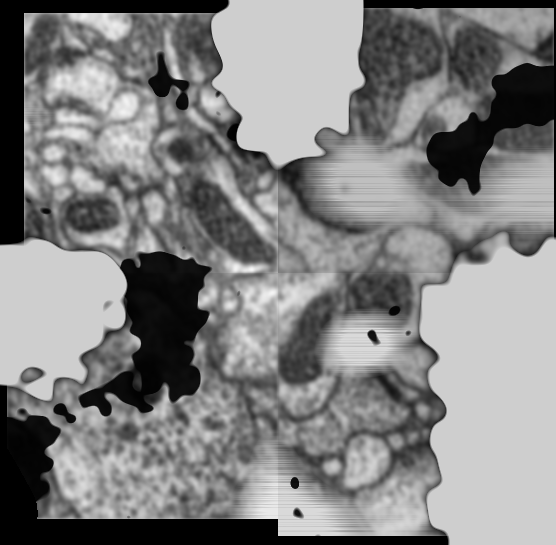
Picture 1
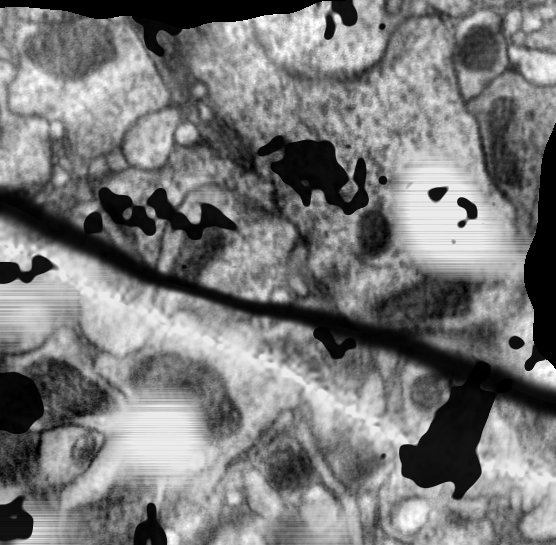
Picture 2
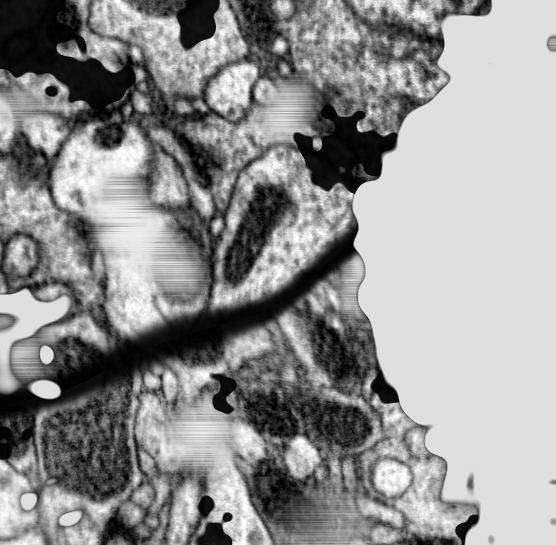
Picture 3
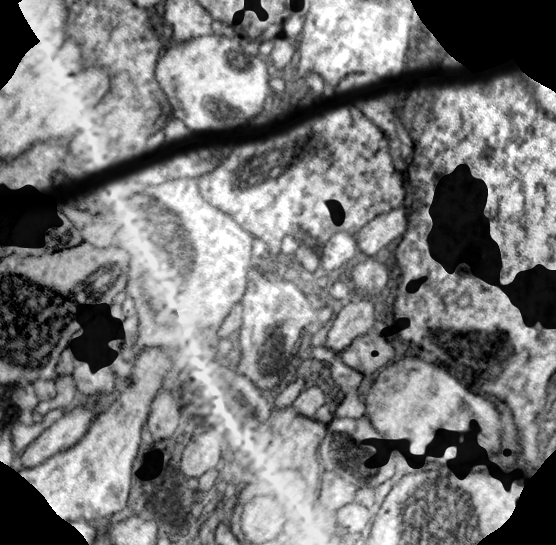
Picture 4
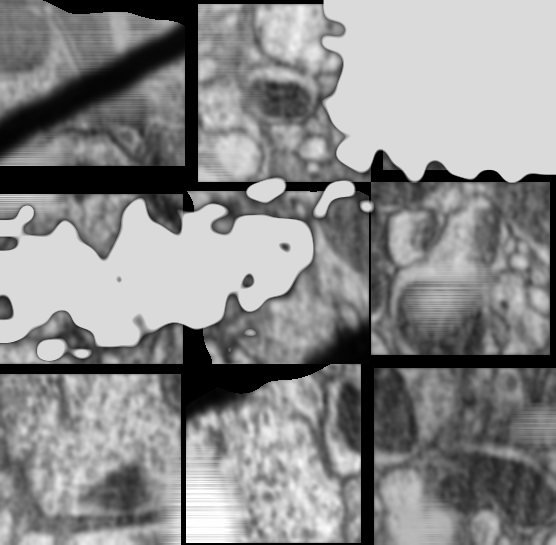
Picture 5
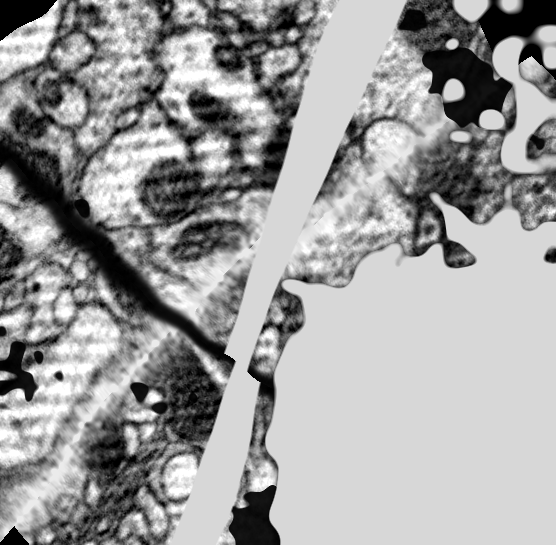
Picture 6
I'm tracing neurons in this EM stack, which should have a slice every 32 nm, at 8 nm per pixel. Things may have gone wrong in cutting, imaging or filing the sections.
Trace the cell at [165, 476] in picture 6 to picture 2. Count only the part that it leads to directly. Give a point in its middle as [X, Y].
[409, 517]

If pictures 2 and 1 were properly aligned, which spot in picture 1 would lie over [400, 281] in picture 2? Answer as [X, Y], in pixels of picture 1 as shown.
[111, 341]

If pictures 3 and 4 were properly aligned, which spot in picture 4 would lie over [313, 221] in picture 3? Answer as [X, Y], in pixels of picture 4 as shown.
[339, 183]

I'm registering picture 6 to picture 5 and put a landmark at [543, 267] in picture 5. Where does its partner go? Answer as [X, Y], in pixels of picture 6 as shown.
[91, 291]

